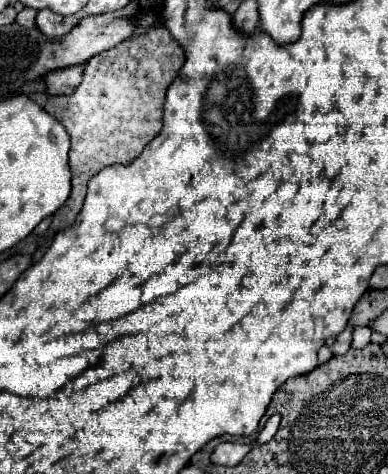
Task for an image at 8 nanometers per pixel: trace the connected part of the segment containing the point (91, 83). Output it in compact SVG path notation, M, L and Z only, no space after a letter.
M165 26L151 28L143 34L131 36L119 46L89 58L83 70L83 80L71 96L49 96L45 112L59 120L69 138L71 164L71 194L67 202L55 212L53 230L67 228L81 212L87 182L105 166L129 164L141 150L159 134L163 122L163 98L169 84L177 78L181 68L181 46L171 38Z

